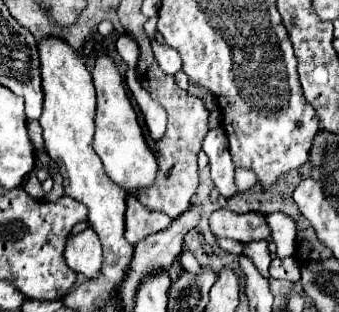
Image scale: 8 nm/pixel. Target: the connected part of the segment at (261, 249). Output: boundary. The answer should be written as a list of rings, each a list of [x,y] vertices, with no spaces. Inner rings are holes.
[[[259,240],[245,243],[243,254],[251,258],[255,267],[266,279],[271,278],[268,268],[272,258],[268,249],[268,241]]]

